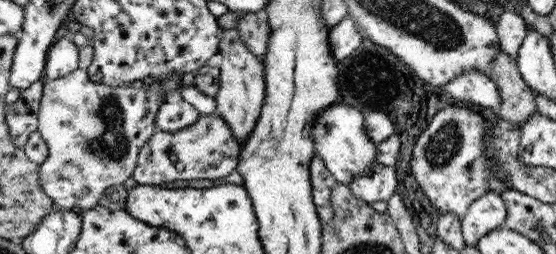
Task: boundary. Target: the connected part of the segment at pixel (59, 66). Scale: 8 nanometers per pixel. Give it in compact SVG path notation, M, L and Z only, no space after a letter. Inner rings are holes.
M71 35L61 38L51 48L46 59L47 80L61 79L76 71L79 65L79 48Z

